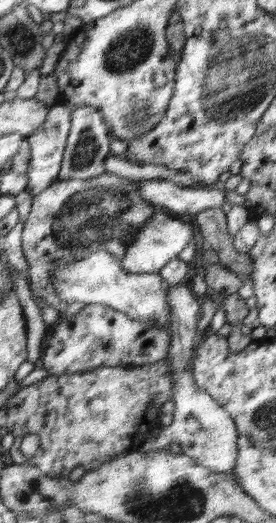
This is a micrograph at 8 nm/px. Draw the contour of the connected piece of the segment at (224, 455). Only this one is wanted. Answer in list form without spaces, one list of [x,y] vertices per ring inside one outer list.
[[[184,282],[169,286],[167,302],[170,308],[171,345],[168,348],[168,364],[172,368],[172,397],[175,406],[171,425],[160,428],[153,439],[145,439],[139,451],[168,449],[170,444],[180,444],[183,453],[196,459],[203,467],[218,474],[234,472],[238,455],[238,432],[233,418],[213,400],[207,392],[196,387],[192,371],[192,346],[198,333],[197,321],[201,299],[197,298]]]

